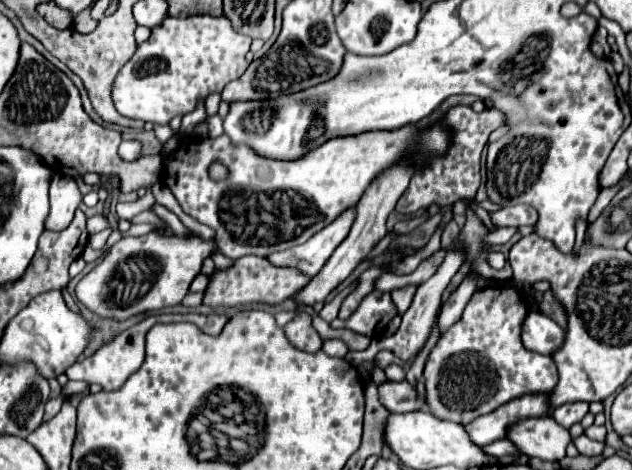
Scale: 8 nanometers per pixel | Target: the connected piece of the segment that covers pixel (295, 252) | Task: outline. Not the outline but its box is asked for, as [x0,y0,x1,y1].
[268,208,356,276]

